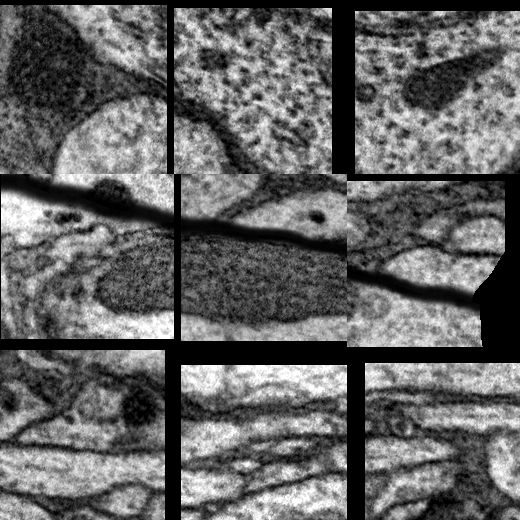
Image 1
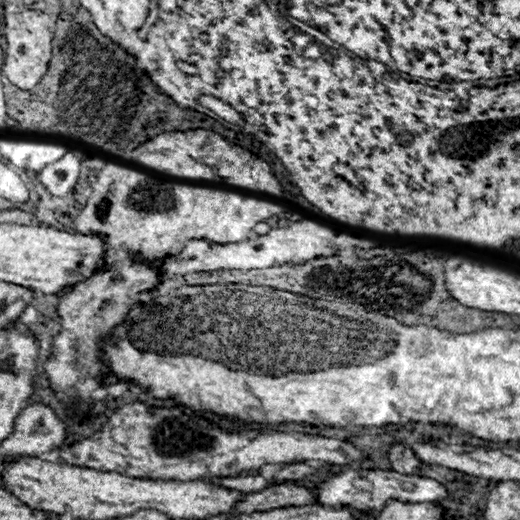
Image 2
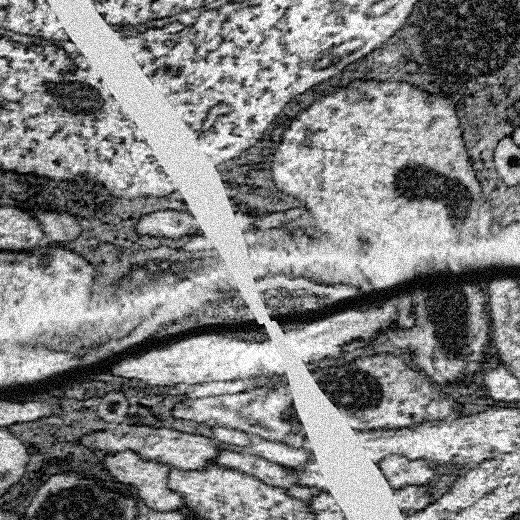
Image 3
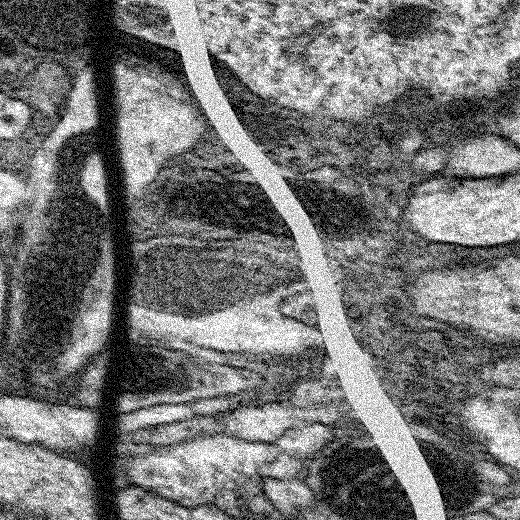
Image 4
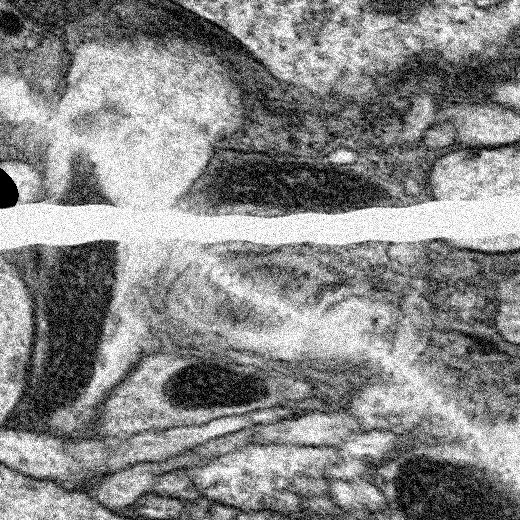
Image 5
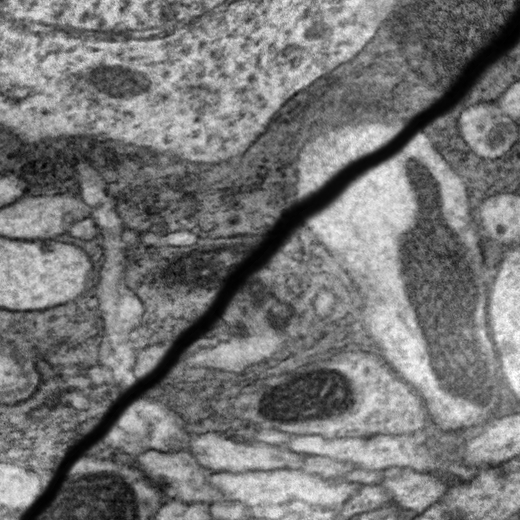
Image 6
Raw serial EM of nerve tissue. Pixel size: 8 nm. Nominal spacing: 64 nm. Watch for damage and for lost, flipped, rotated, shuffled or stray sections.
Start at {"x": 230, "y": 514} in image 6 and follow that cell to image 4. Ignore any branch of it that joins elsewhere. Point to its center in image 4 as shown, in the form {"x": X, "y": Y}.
{"x": 251, "y": 487}

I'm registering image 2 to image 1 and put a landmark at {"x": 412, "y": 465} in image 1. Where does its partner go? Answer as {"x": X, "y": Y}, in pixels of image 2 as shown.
{"x": 410, "y": 503}

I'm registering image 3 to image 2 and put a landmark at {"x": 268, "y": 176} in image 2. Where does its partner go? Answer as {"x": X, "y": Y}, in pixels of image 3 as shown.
{"x": 290, "y": 124}

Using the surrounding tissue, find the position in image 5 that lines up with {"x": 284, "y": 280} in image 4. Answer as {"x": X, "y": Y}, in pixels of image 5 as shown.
{"x": 330, "y": 284}

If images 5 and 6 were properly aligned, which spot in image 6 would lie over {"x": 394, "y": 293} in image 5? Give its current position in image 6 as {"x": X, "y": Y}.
{"x": 141, "y": 348}

